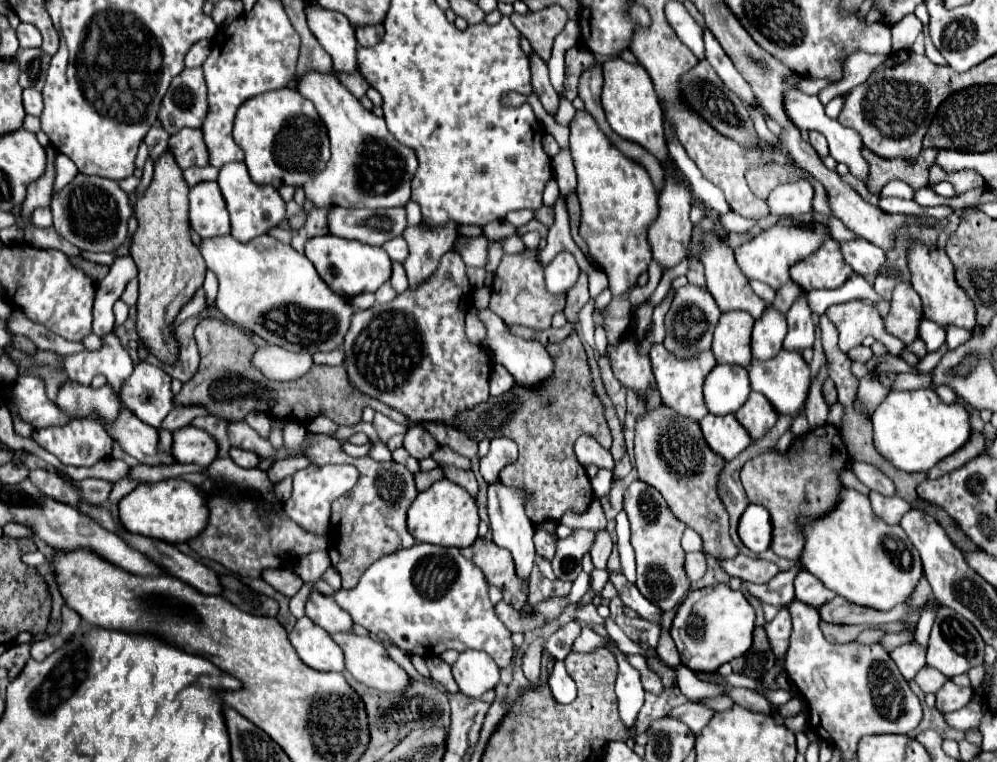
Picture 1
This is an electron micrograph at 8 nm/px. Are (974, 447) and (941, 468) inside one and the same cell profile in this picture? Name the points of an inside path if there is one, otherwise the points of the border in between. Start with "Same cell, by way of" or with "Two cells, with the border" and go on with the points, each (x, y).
Same cell, by way of (957, 462)

